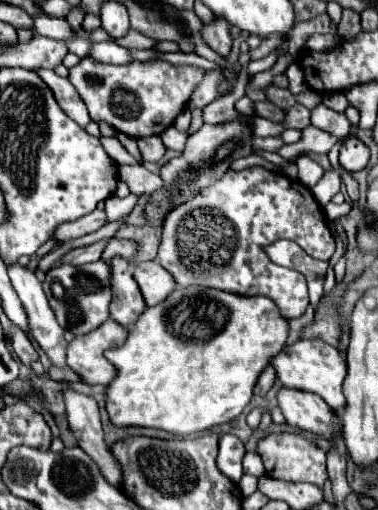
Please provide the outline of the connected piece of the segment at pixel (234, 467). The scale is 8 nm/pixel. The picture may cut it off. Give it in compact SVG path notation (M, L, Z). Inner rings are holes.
M225 434L219 440L219 454L217 454L217 468L229 478L229 480L241 480L243 468L241 460L245 454L245 446L237 436Z

